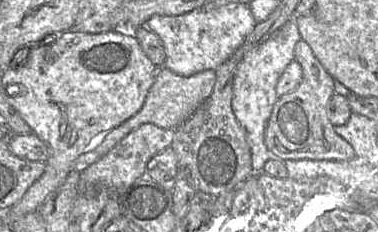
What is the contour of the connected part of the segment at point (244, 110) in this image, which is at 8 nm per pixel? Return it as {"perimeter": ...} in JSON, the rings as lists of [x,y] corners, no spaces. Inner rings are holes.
{"perimeter":[[[289,19],[283,26],[278,28],[271,36],[261,45],[249,52],[238,65],[236,75],[233,83],[232,93],[232,110],[238,120],[240,126],[245,131],[247,140],[251,146],[253,159],[254,159],[254,171],[255,175],[265,175],[273,166],[283,165],[276,162],[269,151],[267,146],[267,134],[269,131],[269,123],[272,116],[272,112],[278,96],[276,94],[276,86],[278,80],[285,68],[295,60],[294,47],[295,44],[301,39],[298,26],[295,19]]]}

